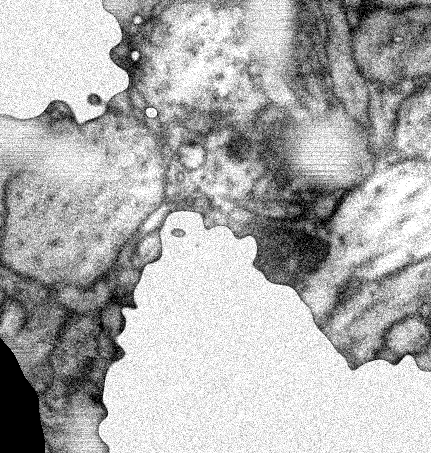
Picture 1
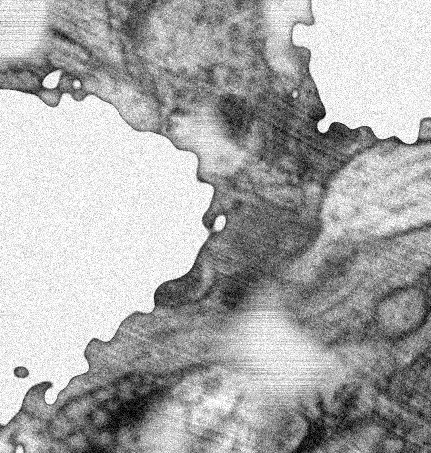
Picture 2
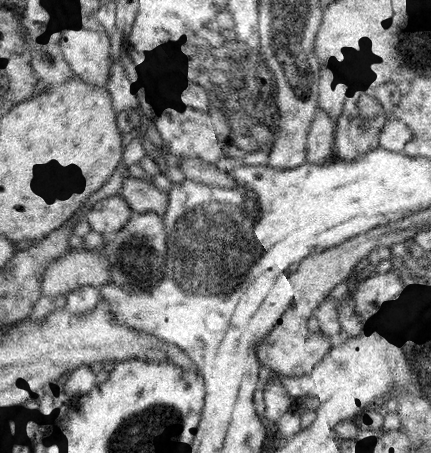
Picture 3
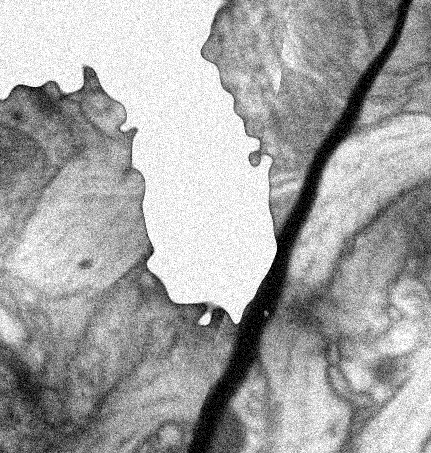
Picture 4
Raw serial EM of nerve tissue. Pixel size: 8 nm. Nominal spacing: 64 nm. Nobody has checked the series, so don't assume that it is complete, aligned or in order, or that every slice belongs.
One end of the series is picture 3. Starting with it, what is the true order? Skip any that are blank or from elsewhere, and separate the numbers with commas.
3, 4, 1, 2

